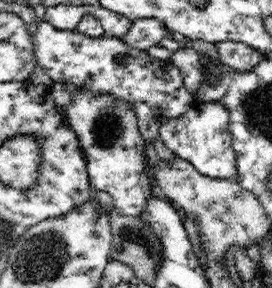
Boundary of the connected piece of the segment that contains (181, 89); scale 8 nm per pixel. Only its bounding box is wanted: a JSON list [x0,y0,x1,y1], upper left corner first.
[32,21,196,143]

